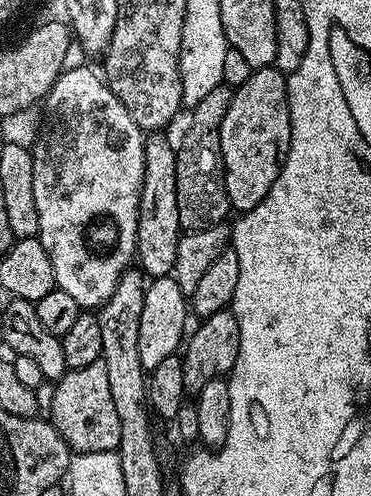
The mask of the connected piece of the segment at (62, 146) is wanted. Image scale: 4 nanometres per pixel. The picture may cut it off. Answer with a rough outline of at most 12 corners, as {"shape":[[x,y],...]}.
{"shape":[[98,70],[31,147],[58,290],[107,302],[137,252],[145,132]]}

